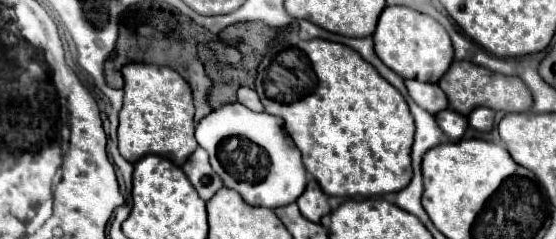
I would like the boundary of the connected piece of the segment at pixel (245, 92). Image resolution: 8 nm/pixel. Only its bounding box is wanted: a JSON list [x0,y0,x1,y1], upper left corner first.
[237,86,263,112]

